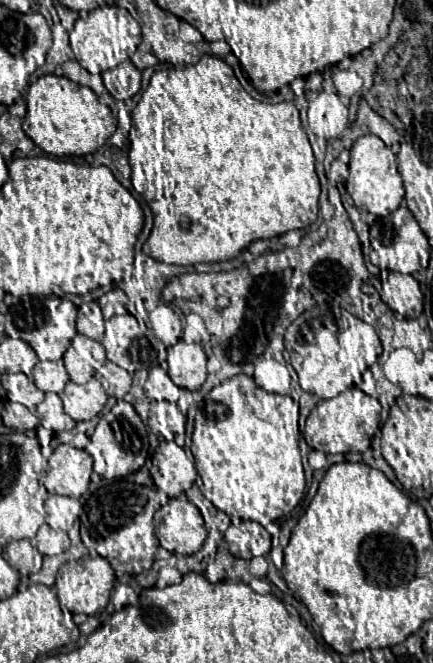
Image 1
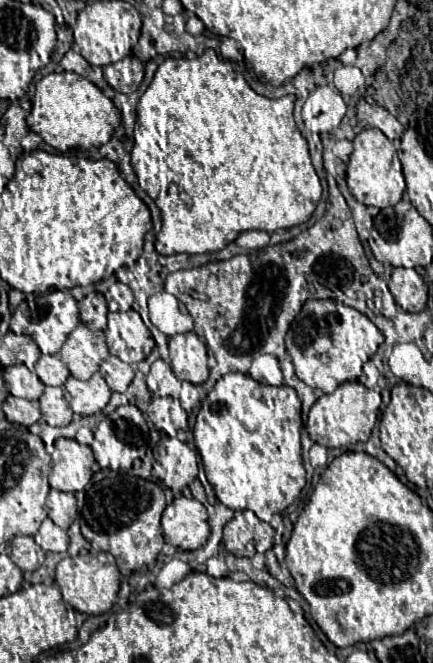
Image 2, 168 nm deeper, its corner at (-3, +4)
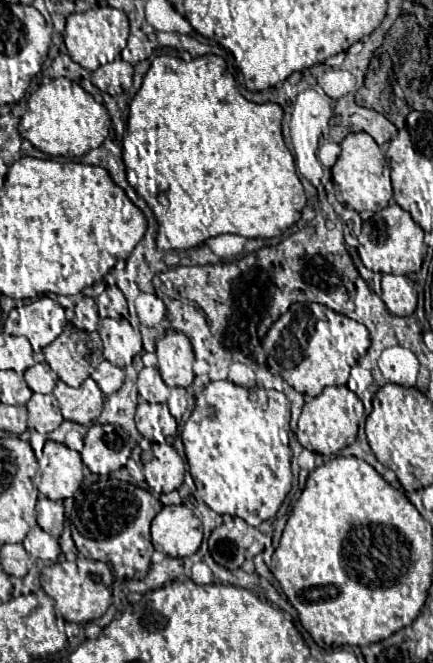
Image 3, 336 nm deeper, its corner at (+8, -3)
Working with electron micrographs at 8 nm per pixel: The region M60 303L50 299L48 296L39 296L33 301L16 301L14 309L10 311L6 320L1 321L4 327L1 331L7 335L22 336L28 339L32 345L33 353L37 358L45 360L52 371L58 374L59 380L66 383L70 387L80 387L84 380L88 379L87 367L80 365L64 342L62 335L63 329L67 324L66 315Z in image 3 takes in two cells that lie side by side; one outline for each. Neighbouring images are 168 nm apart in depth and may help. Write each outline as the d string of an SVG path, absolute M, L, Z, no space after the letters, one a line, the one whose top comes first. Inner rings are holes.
M48 296L33 301L16 301L6 320L1 321L1 331L7 335L22 336L32 345L37 358L42 357L47 345L62 337L67 324L60 303Z
M59 337L47 345L41 359L50 365L54 373L58 374L59 380L70 387L80 387L84 380L88 379L87 367L80 365L72 357L63 337Z

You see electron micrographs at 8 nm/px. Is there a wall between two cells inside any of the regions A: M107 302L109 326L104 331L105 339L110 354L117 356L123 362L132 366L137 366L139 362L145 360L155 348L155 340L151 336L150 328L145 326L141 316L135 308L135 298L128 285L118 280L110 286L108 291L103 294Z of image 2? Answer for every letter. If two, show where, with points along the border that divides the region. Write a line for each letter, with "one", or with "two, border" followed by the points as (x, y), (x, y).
A: two, border (135, 309), (121, 311), (108, 313)

